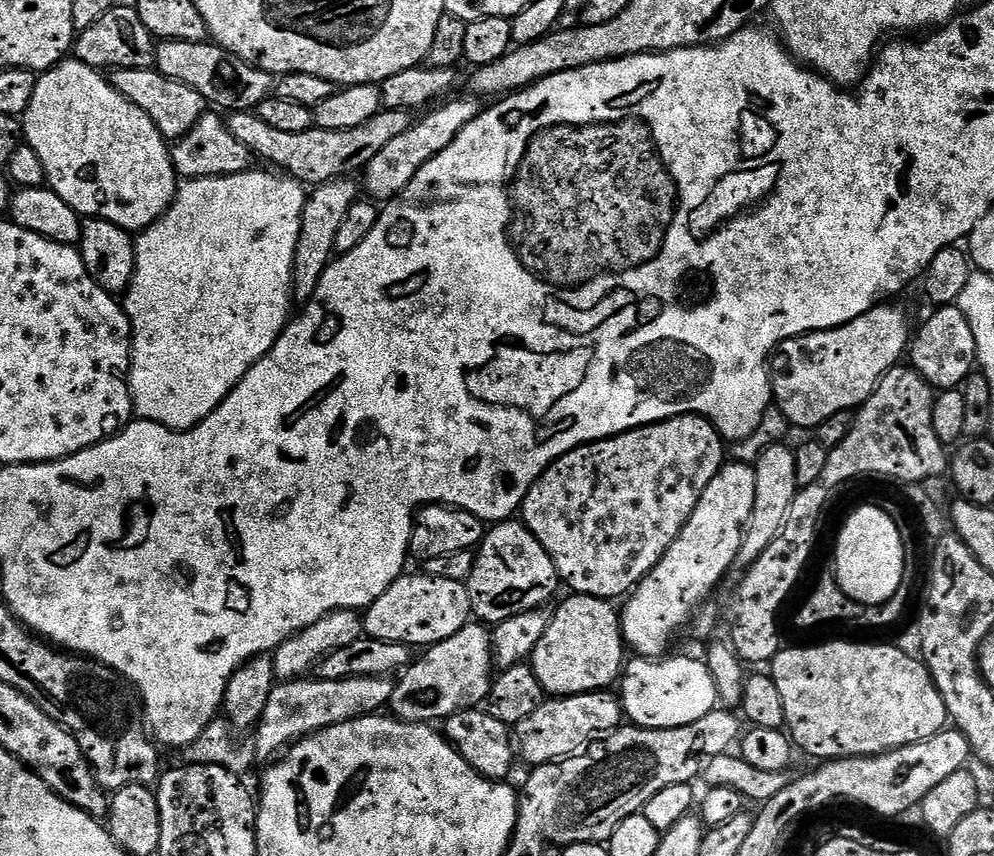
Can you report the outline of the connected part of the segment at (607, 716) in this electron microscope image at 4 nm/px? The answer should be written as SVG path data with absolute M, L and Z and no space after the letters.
M601 690L598 692L587 692L586 694L578 694L577 696L557 696L555 698L545 699L542 706L538 706L538 710L534 710L534 714L530 714L530 718L526 718L522 723L515 725L514 728L514 740L518 745L519 755L528 763L528 766L535 766L537 764L551 764L557 760L565 760L568 756L574 756L584 751L590 744L595 744L597 740L613 733L617 728L621 727L625 723L626 717L624 715L624 705L621 697L612 690Z

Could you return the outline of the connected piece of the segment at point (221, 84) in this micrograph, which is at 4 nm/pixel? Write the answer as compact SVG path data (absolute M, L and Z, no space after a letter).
M159 41L154 67L156 71L166 74L166 78L174 78L174 82L194 86L194 90L198 90L198 94L202 94L213 109L228 108L229 113L253 111L274 92L273 73L256 68L225 48L219 48L214 42Z

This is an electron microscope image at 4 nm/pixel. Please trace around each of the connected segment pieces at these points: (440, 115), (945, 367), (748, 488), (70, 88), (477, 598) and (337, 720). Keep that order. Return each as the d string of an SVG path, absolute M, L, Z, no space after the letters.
M449 99L446 102L449 104L442 108L440 108L441 106L435 107L432 110L434 112L427 113L429 116L425 120L417 119L412 128L406 130L406 134L394 138L394 142L389 142L386 146L382 146L382 151L369 162L368 167L362 172L364 184L368 187L367 195L373 201L387 202L396 199L400 193L406 190L406 186L412 181L414 174L418 174L418 170L422 170L422 166L426 166L426 162L430 162L430 158L434 158L439 152L446 150L446 146L450 146L450 142L454 142L454 138L458 138L462 126L469 124L482 110L479 99L467 99Z
M940 306L933 312L936 313L918 328L911 341L910 364L933 389L956 390L973 375L978 364L974 330L970 330L970 322L966 322L966 314L959 306Z
M739 462L723 464L718 470L718 474L714 474L714 482L710 482L710 486L706 486L694 514L688 519L686 526L682 526L678 538L674 538L670 550L666 550L666 554L658 562L658 566L654 566L654 570L650 570L650 574L646 574L644 581L636 585L627 599L623 601L623 604L625 603L624 612L622 608L619 613L620 633L624 636L625 645L631 651L633 648L636 651L633 653L637 657L667 657L670 652L668 647L675 642L676 635L687 624L689 627L693 623L694 617L701 607L699 604L723 582L724 575L731 568L734 568L738 554L742 550L744 530L747 528L750 522L750 514L754 510L755 477L756 470L752 464L741 464Z
M75 58L61 60L59 64L49 68L37 79L34 98L30 102L28 111L22 117L22 123L26 143L34 150L34 154L38 154L38 158L42 158L42 166L46 170L47 187L56 192L58 198L62 198L62 202L66 202L75 212L80 213L81 217L105 220L114 226L125 228L130 234L139 234L151 224L155 224L163 216L164 211L172 205L172 199L176 197L178 177L176 168L172 164L169 141L164 139L163 134L158 130L158 126L154 126L154 122L150 122L148 115L142 110L138 110L138 106L134 106L134 102L122 98L122 94L118 94L118 90L114 90L109 77L103 71L86 66L82 61Z
M519 519L493 523L485 531L475 554L474 570L468 575L466 587L473 617L485 625L495 626L506 618L514 618L514 614L545 607L556 587L561 587L562 581L550 554Z
M367 676L366 678L342 678L341 680L322 680L319 678L301 678L299 680L286 680L277 683L276 689L270 694L266 701L266 710L262 710L262 718L254 729L256 745L254 751L257 761L272 762L292 745L313 736L315 732L321 732L335 724L341 724L347 720L353 720L359 716L370 716L381 711L380 708L389 703L392 698L394 684L386 676Z

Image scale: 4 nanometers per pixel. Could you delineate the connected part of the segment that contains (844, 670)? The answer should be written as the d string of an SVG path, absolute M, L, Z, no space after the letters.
M836 640L833 644L816 644L813 648L781 647L780 653L770 662L770 675L782 694L782 706L786 706L784 722L793 745L799 751L801 748L808 756L817 756L817 761L827 762L848 760L851 756L877 756L895 748L910 746L914 742L922 742L926 738L934 738L934 734L945 731L946 725L949 723L946 702L942 702L942 694L932 681L932 675L929 674L923 659L913 656L908 652L903 652L900 648L895 648L892 644L847 644L844 640Z

